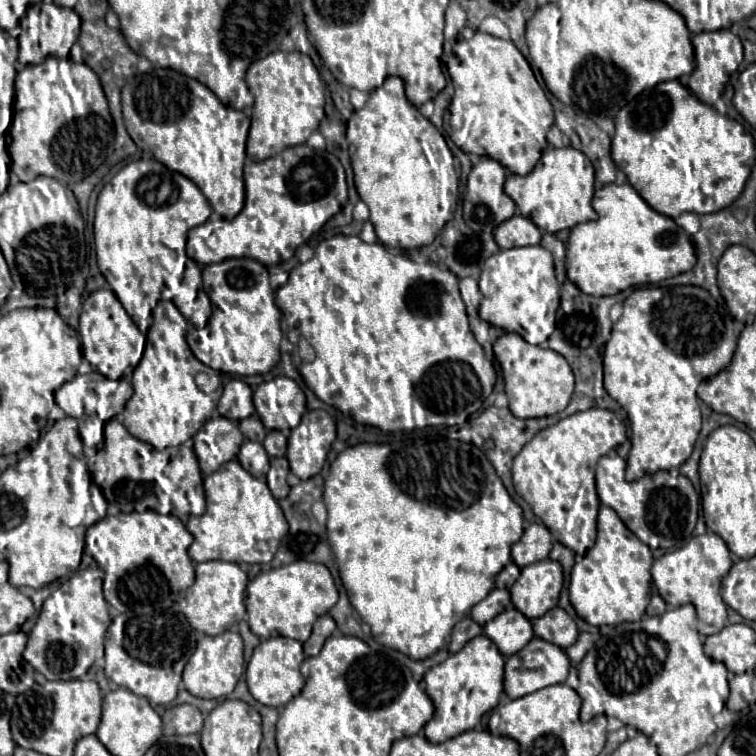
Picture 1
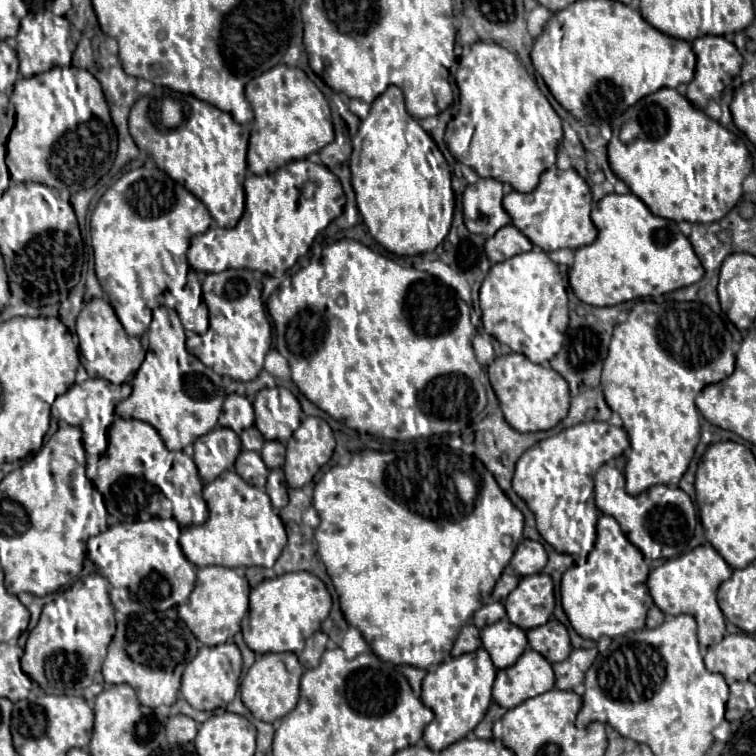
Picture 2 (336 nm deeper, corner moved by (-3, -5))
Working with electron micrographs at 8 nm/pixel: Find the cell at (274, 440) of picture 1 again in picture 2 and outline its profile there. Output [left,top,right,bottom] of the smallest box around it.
[260,442,284,470]

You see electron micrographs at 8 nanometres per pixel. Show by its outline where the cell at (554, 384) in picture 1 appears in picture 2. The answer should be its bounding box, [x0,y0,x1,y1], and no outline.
[488,352,570,432]

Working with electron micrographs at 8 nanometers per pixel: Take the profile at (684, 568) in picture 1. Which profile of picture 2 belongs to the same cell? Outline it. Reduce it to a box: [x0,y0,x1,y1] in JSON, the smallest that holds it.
[648,544,732,650]

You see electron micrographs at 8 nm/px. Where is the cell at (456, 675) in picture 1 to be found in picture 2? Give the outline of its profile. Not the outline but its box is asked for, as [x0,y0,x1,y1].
[422,648,496,750]

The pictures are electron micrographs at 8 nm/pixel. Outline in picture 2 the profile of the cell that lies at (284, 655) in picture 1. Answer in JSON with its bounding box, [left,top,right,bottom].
[240,652,304,722]

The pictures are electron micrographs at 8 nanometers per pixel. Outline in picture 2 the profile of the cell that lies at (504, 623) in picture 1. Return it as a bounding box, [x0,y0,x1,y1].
[482,618,528,670]

